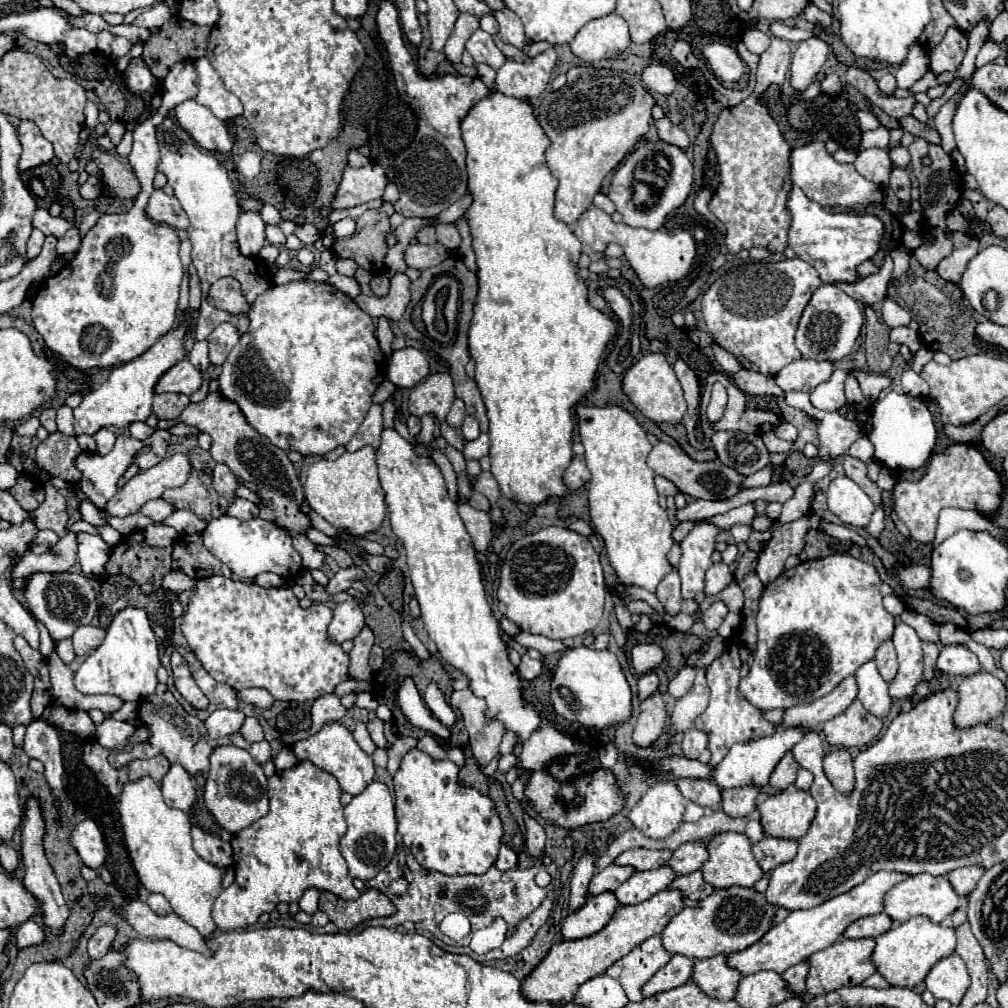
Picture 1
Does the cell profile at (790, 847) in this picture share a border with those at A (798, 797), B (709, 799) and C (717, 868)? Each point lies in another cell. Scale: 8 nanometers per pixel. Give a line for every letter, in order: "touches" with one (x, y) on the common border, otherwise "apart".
A: touches (781, 838)
B: apart
C: touches (756, 859)

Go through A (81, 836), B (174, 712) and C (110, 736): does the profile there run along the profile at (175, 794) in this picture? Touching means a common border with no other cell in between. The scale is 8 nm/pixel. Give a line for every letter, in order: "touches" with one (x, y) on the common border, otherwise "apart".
A: apart
B: touches (184, 768)
C: apart

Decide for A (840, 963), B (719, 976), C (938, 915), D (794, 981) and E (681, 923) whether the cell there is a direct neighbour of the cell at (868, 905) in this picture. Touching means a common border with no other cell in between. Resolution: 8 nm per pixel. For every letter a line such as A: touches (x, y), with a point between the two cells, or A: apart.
A: touches (824, 948)
B: touches (733, 968)
C: touches (890, 889)
D: touches (794, 964)
E: touches (752, 943)

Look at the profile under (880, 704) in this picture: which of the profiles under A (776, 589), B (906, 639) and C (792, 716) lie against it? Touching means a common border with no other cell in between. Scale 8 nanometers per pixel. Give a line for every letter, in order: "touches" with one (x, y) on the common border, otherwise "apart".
A: touches (862, 664)
B: touches (888, 693)
C: touches (856, 685)

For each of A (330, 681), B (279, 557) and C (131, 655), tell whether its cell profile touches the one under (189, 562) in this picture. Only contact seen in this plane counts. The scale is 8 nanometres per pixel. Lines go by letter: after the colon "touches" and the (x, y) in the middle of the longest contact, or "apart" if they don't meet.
A: touches (212, 575)
B: touches (216, 556)
C: apart

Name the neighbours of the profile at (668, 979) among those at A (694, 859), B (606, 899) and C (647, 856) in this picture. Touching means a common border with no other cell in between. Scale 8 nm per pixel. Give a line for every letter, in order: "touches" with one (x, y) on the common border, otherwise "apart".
A: apart
B: apart
C: apart

